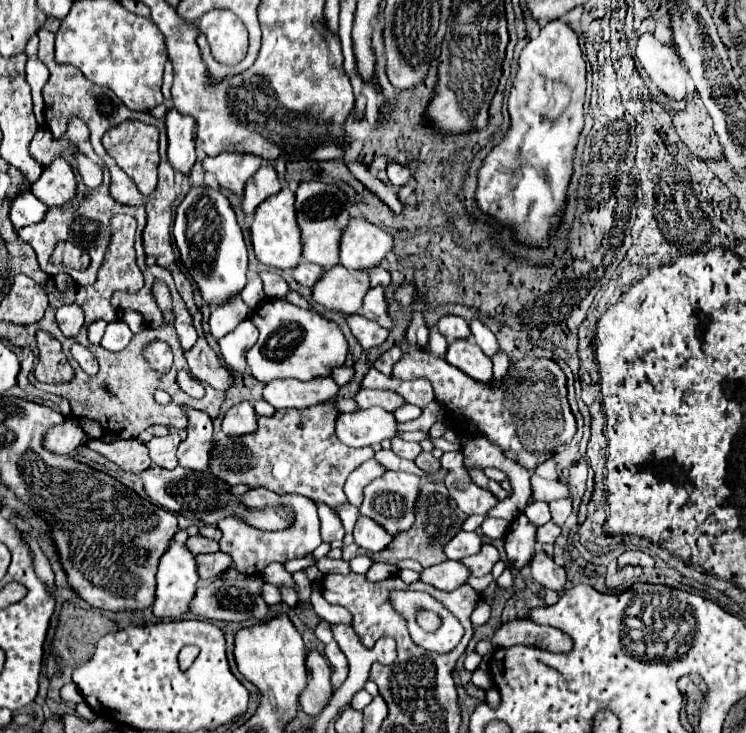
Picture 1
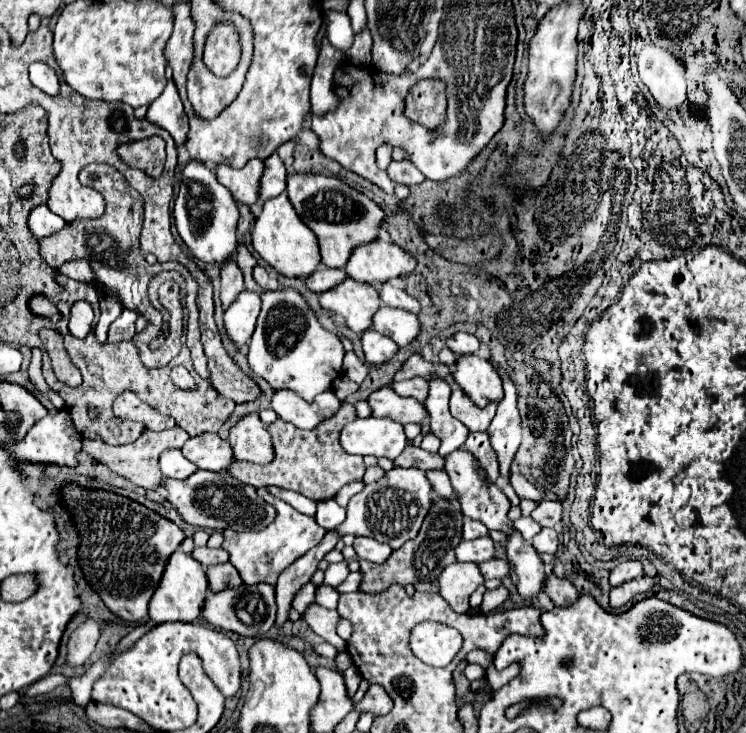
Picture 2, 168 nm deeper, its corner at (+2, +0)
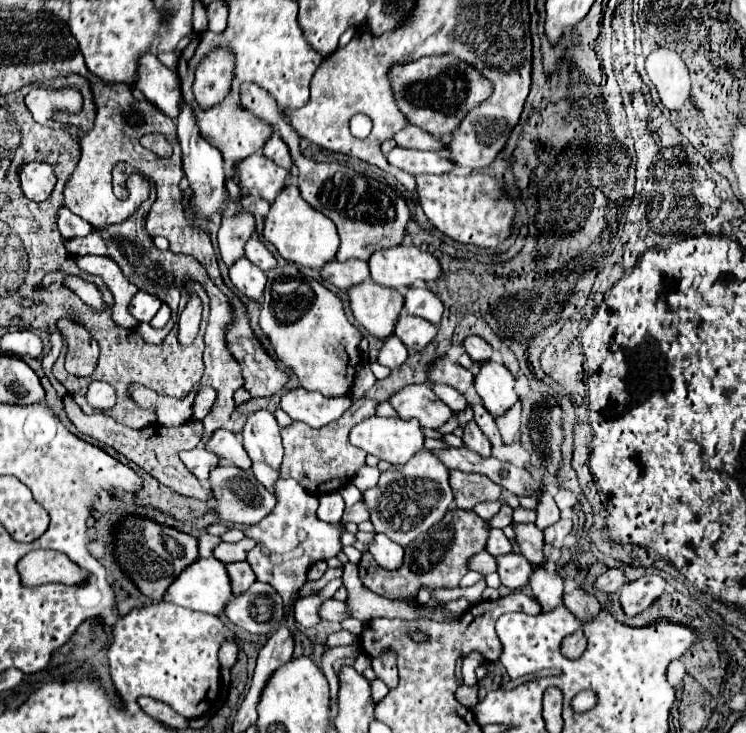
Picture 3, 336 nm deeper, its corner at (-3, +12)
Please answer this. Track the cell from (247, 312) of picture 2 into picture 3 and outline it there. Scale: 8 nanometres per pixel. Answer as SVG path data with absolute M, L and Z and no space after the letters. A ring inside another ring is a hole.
M245 256L241 260L237 260L231 268L229 268L229 276L231 282L245 294L255 298L257 302L261 302L263 296L263 288L267 282L267 276L261 268L257 268L255 264L251 264Z

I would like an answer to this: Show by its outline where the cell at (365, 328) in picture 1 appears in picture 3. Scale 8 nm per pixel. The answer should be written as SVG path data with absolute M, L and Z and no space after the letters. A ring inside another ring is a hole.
M391 336L385 340L381 352L379 352L379 364L387 366L387 368L399 368L405 360L407 360L407 348L403 346L403 342L397 336Z

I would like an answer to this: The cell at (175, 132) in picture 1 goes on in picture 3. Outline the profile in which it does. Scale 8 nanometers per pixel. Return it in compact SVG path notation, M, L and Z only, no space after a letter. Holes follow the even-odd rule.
M147 54L137 60L137 80L133 80L133 86L139 88L149 102L153 102L161 112L165 112L169 118L175 118L179 112L179 78L163 66L157 56Z

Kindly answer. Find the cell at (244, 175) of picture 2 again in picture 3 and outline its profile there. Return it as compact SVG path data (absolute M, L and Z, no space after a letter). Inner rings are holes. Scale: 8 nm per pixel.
M253 154L237 162L237 176L251 196L273 202L287 186L291 172L273 164L263 154Z

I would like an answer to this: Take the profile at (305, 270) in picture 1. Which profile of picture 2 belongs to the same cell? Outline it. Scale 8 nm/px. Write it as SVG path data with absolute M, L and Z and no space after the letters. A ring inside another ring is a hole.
M318 266L308 278L306 278L306 286L320 294L320 292L326 292L334 286L338 286L342 280L346 278L346 272L344 270L332 270L332 268L324 268L324 266Z

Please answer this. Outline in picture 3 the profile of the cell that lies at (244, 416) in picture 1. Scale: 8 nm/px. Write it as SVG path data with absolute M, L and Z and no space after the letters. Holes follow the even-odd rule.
M257 410L247 418L243 428L243 446L253 460L255 478L273 492L273 484L279 478L283 446L279 424L271 412Z

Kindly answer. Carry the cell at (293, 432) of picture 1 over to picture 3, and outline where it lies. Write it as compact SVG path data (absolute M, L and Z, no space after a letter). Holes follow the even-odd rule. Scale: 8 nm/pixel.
M361 398L353 402L353 406L333 424L327 424L325 428L309 428L305 422L293 422L293 426L283 428L283 466L281 466L281 478L295 478L307 492L313 496L323 496L333 490L339 490L347 486L353 478L353 474L365 466L365 454L361 448L353 446L349 442L349 432L355 424L361 420L375 416L377 402L369 398Z

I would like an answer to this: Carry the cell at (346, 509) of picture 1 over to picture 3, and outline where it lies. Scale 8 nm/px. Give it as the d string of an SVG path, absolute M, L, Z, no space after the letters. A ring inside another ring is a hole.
M331 492L331 494L325 494L319 498L319 510L317 510L317 516L325 522L339 522L341 516L343 516L343 510L345 510L345 502L341 498L339 492Z

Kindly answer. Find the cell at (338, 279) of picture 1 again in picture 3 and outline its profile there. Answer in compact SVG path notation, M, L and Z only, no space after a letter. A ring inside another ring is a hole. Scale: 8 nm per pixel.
M365 280L363 284L357 284L349 290L349 298L355 320L363 324L369 334L379 340L393 336L397 318L403 310L403 294L399 290Z

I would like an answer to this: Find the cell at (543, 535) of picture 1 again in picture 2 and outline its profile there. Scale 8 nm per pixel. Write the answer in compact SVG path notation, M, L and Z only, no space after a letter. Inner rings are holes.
M542 528L534 538L532 538L532 546L536 548L538 554L548 552L554 554L558 548L558 534L554 528Z

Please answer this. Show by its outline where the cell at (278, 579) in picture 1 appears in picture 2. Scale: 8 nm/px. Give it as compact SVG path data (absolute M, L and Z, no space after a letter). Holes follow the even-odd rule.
M312 582L304 584L304 588L300 588L300 592L296 592L296 596L294 596L294 600L292 600L292 606L294 606L300 614L304 614L304 610L314 602L314 592L316 592L316 586L314 586Z

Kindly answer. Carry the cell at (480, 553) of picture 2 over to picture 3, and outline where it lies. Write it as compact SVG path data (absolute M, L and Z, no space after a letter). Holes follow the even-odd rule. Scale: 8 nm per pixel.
M493 528L489 532L489 540L487 540L487 548L485 548L489 554L493 556L501 556L501 554L509 554L513 552L513 544L507 540L507 536L503 534L503 530L499 528Z

